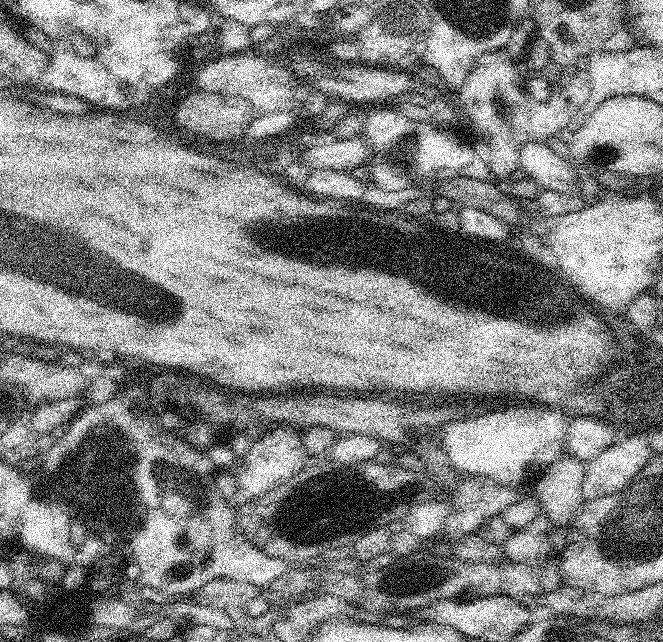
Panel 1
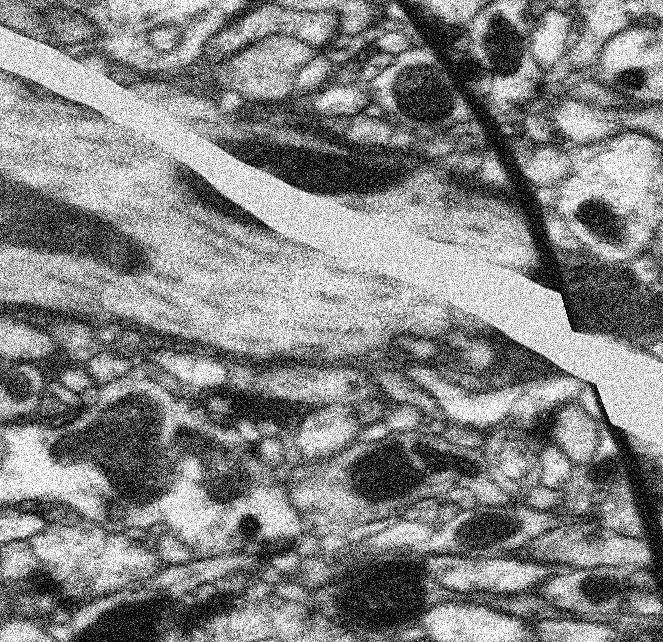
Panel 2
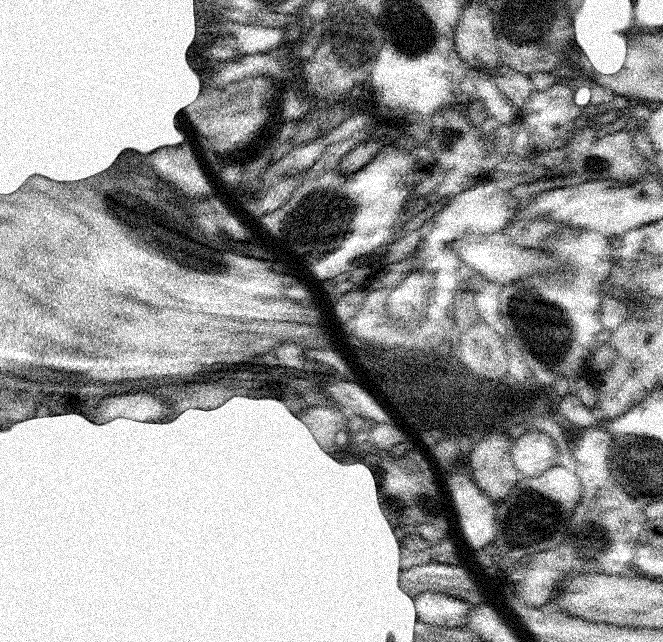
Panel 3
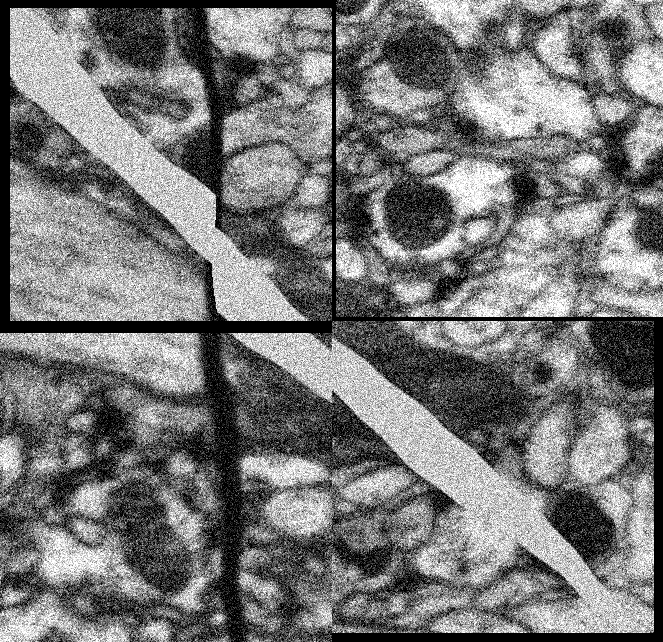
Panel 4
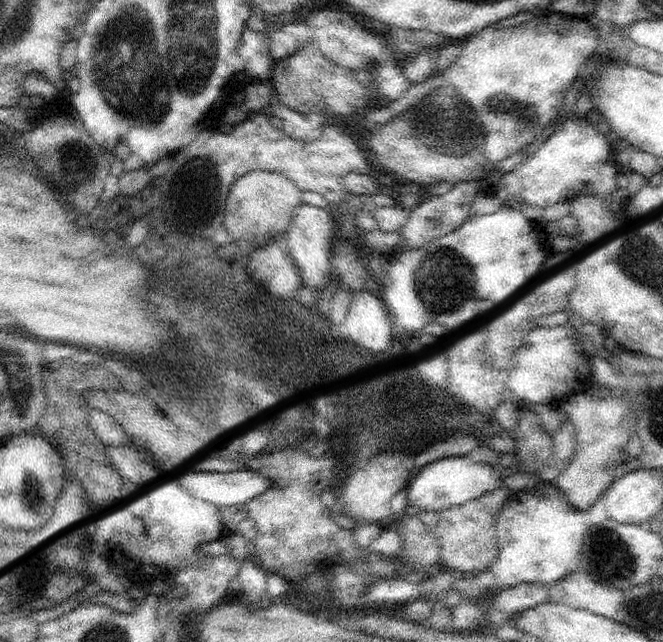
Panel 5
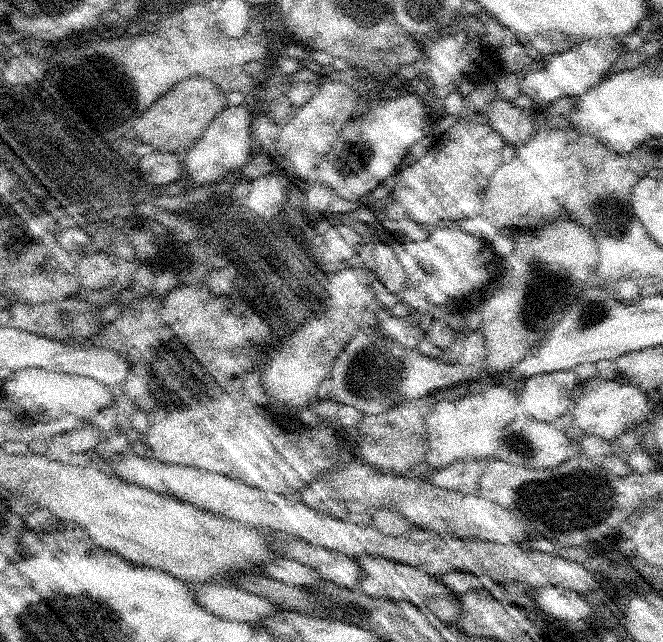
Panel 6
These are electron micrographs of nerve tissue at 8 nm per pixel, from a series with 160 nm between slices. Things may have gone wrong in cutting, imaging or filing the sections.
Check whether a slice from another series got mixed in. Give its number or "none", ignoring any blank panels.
none

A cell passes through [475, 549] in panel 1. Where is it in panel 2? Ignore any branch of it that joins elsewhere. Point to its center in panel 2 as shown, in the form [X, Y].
[377, 481]

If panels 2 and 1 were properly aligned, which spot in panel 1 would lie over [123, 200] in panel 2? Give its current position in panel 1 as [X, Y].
[104, 225]

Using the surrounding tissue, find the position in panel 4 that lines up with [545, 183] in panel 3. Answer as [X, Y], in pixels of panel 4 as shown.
[641, 208]

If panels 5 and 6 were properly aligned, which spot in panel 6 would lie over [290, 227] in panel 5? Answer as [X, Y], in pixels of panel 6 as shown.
[213, 126]

